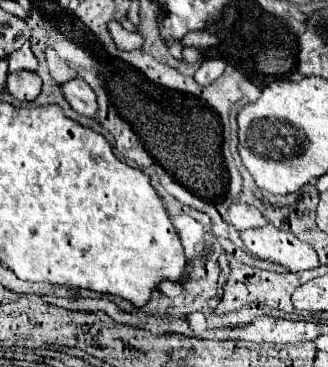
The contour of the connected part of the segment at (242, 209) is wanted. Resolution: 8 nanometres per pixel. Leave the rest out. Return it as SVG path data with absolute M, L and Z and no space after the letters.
M232 204L228 208L228 222L236 228L236 230L246 230L246 228L258 228L262 224L266 224L266 218L248 204Z

